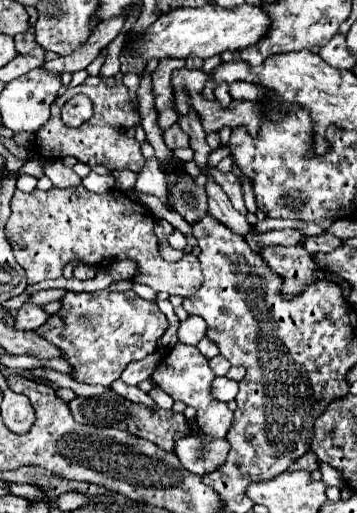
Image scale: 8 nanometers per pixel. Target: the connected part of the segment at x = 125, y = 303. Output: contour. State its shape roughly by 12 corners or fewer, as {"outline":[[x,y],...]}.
{"outline":[[68,291],[36,333],[112,385],[168,329],[134,291]]}

